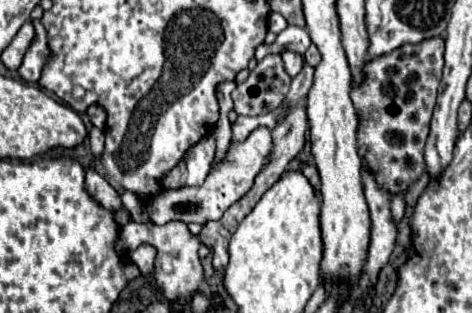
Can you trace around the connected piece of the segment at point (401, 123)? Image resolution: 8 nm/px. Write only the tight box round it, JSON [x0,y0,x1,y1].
[351,36,443,196]

